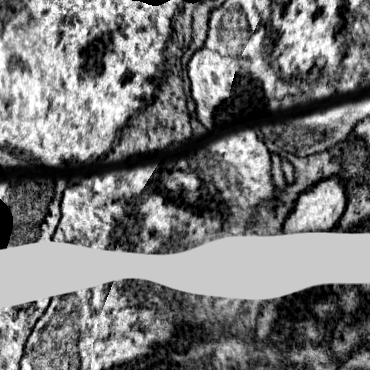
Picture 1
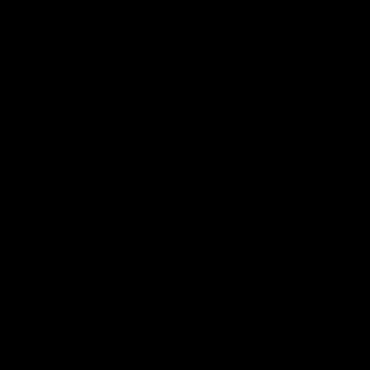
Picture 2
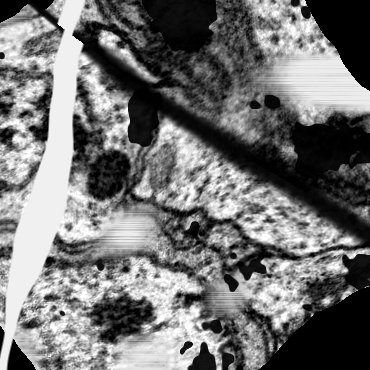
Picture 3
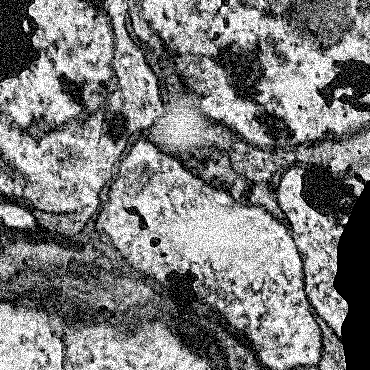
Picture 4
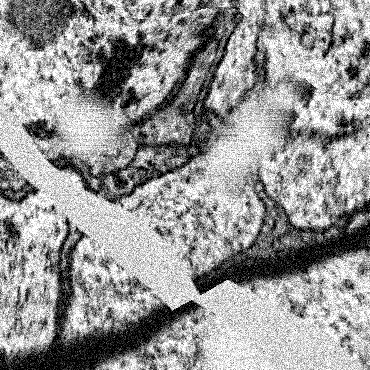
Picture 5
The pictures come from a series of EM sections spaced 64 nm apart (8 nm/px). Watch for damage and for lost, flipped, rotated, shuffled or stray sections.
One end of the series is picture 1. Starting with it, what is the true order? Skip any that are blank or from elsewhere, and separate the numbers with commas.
1, 3, 4, 5

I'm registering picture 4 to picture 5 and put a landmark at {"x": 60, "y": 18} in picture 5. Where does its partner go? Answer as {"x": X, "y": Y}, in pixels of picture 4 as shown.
{"x": 297, "y": 27}

